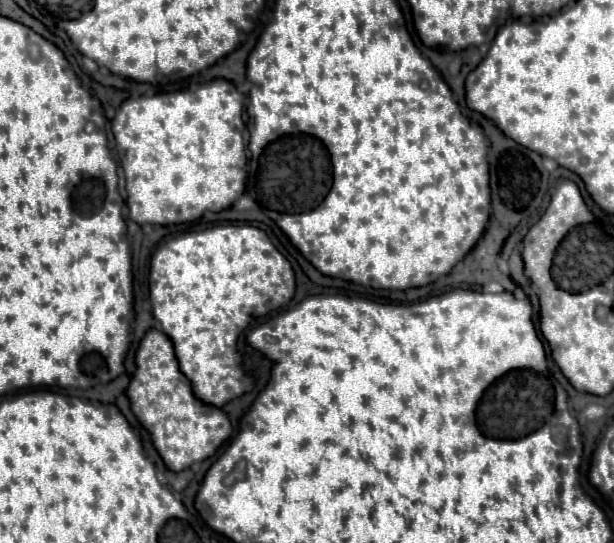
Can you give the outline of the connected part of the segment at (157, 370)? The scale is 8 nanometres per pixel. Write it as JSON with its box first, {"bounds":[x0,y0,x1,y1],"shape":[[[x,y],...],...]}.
{"bounds":[127,330,233,470],"shape":[[[151,330],[137,350],[137,370],[127,388],[133,414],[149,430],[153,444],[165,466],[171,470],[189,468],[193,462],[201,462],[217,452],[217,448],[233,432],[229,416],[211,404],[201,402],[191,388],[187,376],[179,370],[173,342],[161,330]]]}

